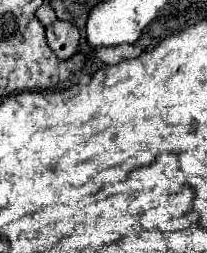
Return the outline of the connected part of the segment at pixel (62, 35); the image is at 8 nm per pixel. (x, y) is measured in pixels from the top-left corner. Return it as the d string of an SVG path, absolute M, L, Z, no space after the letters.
M56 21L50 27L46 27L46 39L50 49L60 59L68 59L78 51L80 31L70 21Z

